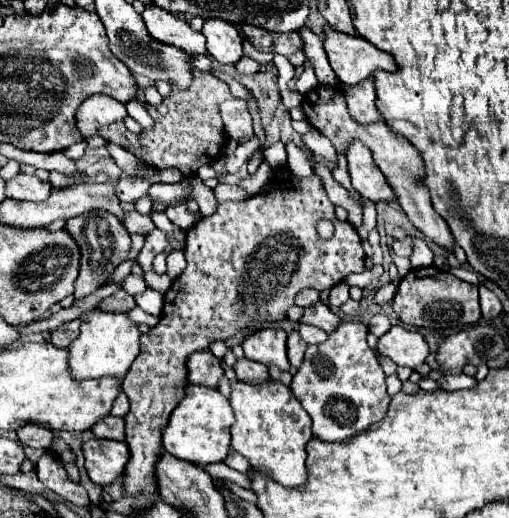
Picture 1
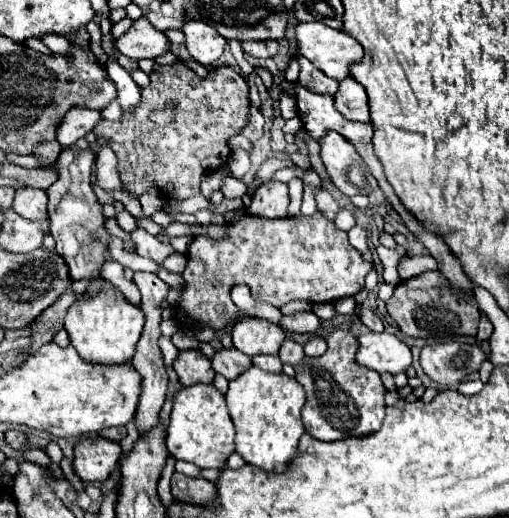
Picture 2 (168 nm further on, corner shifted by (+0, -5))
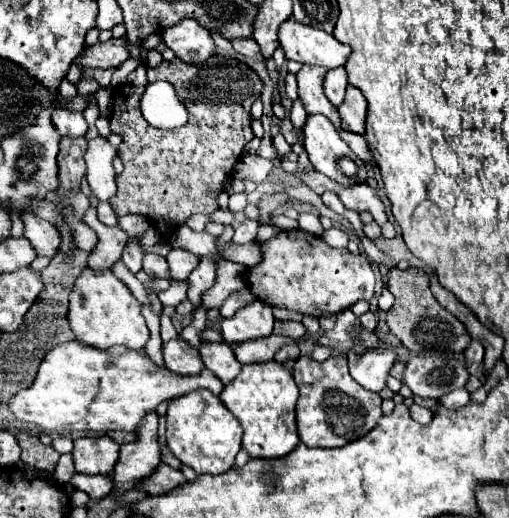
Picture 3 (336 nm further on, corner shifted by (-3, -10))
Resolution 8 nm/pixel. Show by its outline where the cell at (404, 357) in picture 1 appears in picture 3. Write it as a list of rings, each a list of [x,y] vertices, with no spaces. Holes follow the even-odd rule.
[[[382,348],[368,350],[364,354],[350,352],[346,358],[348,358],[350,376],[364,390],[370,390],[370,392],[380,392],[386,386],[388,370],[396,362],[396,354],[390,348],[386,348],[386,350],[382,350]]]

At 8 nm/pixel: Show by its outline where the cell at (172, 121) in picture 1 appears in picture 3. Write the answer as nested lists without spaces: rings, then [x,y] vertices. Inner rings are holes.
[[[220,56],[222,64],[210,62],[202,68],[196,68],[192,64],[180,62],[180,58],[174,58],[174,62],[168,62],[168,66],[160,64],[158,68],[148,68],[148,84],[158,80],[168,80],[176,92],[180,92],[180,100],[184,102],[188,110],[188,122],[174,130],[162,130],[150,126],[142,112],[140,112],[140,96],[144,94],[144,86],[134,86],[130,82],[120,84],[112,92],[112,116],[110,116],[110,128],[112,132],[120,134],[124,140],[118,148],[118,154],[124,162],[122,174],[116,176],[118,192],[110,198],[110,204],[116,212],[116,216],[126,214],[142,214],[152,224],[184,224],[190,216],[196,212],[214,212],[218,210],[218,194],[226,188],[226,180],[232,174],[234,164],[244,152],[244,146],[254,138],[250,128],[250,108],[256,98],[262,94],[262,80],[258,74],[248,68],[246,64],[240,64],[236,58]]]

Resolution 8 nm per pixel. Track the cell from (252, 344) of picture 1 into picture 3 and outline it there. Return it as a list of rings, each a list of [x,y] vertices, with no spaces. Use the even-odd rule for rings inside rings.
[[[260,300],[236,310],[232,318],[224,318],[220,322],[222,336],[228,344],[270,336],[272,326],[274,326],[272,308]]]

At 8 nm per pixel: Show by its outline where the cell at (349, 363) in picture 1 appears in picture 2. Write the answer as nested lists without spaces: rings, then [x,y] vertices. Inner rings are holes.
[[[335,329],[327,335],[327,353],[321,357],[305,357],[295,367],[295,379],[305,389],[307,401],[301,411],[303,425],[309,435],[319,441],[339,441],[347,437],[363,437],[381,429],[385,419],[385,387],[381,375],[373,369],[357,365],[357,337],[353,331]]]

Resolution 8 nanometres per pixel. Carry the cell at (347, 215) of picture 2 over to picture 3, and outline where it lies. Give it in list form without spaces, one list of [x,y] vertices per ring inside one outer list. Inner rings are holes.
[[[330,228],[330,230],[324,230],[322,236],[320,236],[328,246],[332,248],[346,248],[348,244],[348,234],[340,228]]]

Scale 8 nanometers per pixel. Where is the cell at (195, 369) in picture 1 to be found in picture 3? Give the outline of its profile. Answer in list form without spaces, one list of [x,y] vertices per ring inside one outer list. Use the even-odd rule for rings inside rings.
[[[180,336],[162,344],[162,356],[164,356],[166,368],[180,376],[200,374],[200,370],[204,370],[198,350],[190,346],[186,340],[182,340]]]

